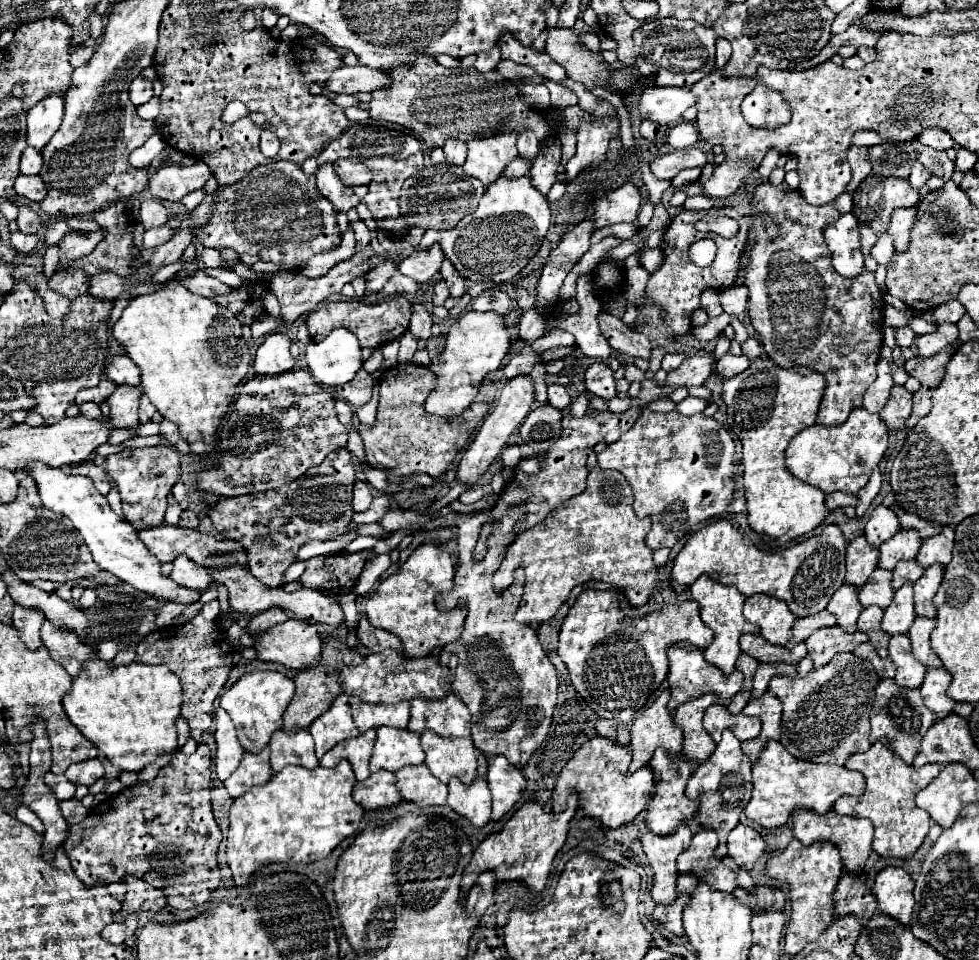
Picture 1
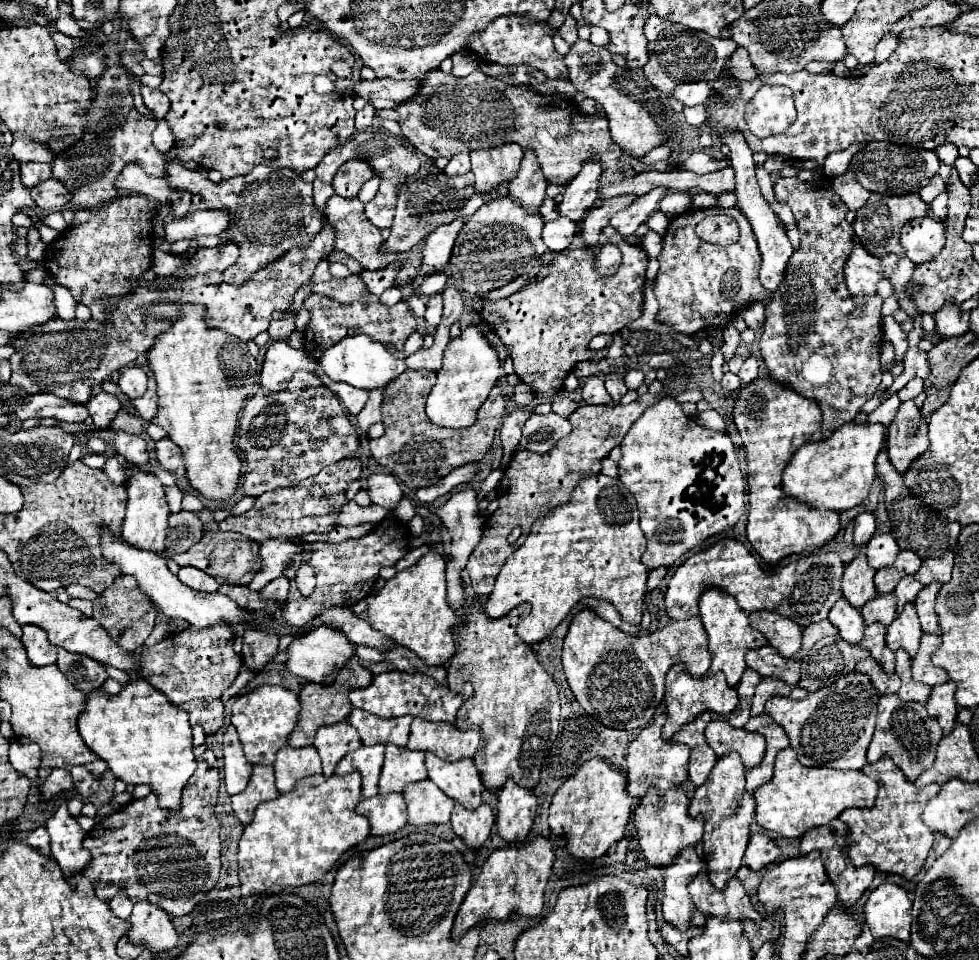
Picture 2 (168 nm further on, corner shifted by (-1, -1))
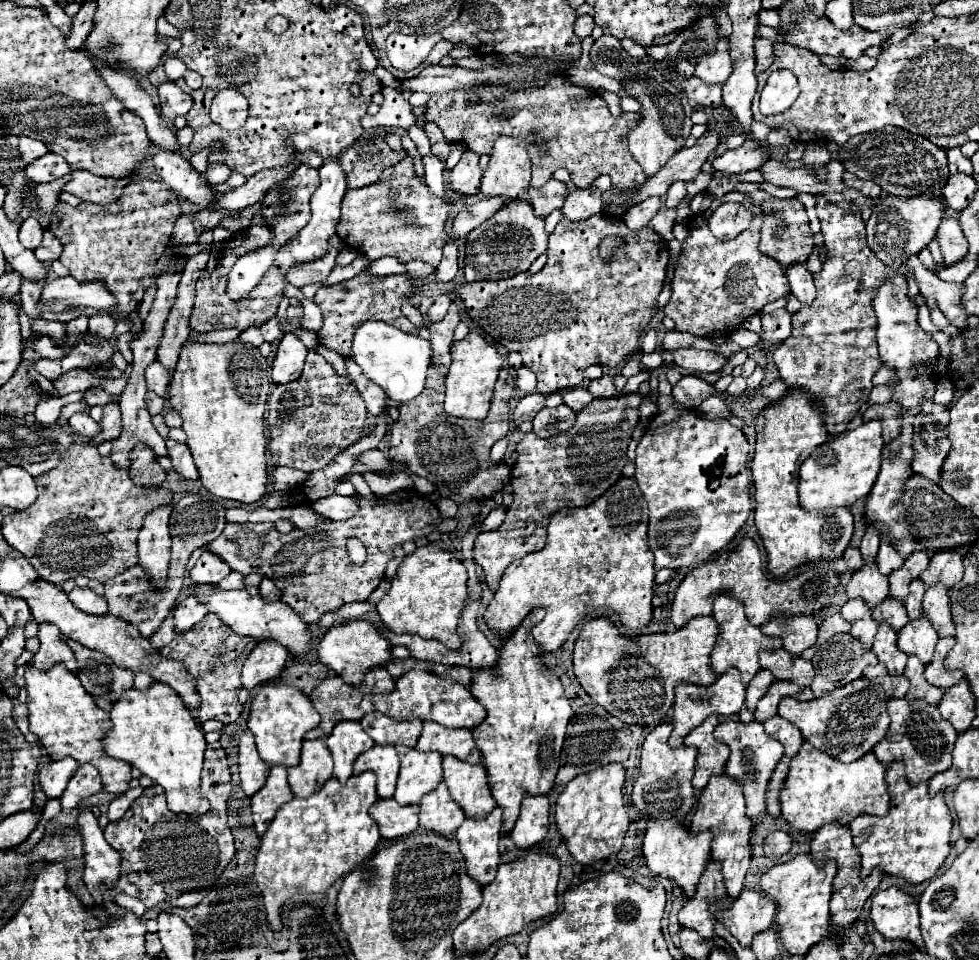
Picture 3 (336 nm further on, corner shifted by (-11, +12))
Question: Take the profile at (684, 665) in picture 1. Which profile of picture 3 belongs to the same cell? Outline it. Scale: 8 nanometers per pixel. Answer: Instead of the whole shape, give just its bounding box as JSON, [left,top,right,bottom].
[669,669,745,747]

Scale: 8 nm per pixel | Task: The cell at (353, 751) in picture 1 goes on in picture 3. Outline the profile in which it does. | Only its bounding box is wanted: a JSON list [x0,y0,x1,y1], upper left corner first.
[353,745,399,797]

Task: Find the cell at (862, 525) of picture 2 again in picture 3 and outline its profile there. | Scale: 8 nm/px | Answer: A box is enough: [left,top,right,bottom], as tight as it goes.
[859,525,881,559]

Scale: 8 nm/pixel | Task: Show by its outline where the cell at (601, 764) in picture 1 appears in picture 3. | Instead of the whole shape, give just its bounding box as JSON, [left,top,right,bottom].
[555,763,629,865]

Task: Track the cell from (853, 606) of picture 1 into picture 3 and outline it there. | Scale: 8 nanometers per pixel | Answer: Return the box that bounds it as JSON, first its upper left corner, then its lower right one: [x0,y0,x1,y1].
[841,597,879,649]

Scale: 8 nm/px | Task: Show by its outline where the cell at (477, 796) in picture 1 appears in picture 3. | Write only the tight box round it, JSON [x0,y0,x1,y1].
[457,807,501,885]

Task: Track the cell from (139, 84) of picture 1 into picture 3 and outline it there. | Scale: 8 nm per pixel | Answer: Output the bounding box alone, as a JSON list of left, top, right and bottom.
[157,81,193,119]

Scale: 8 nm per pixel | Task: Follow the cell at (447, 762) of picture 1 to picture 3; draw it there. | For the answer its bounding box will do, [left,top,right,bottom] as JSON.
[443,755,495,817]

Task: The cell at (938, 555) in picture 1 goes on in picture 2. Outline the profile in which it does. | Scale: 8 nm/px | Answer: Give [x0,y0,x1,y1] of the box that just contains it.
[915,550,953,586]

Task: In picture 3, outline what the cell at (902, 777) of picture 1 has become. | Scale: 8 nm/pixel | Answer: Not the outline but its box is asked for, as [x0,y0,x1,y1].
[849,761,951,883]

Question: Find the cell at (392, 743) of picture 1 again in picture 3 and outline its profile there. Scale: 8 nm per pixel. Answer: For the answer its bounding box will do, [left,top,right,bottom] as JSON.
[393,745,443,805]

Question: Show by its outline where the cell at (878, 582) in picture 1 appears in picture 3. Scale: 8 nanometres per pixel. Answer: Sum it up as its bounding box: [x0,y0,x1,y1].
[873,597,909,631]

